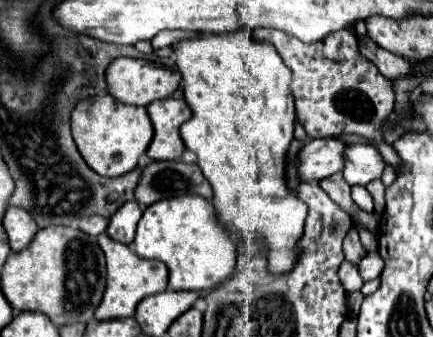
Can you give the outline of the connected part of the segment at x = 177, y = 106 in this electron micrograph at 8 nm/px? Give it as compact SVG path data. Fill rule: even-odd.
M160 99L146 107L154 127L154 139L146 155L154 161L174 161L184 151L180 125L190 119L190 109L184 99Z

